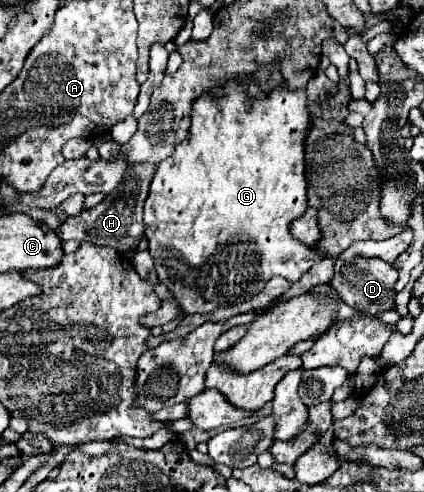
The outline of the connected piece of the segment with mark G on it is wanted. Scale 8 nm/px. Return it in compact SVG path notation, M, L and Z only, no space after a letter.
M271 63L271 67L259 67L259 71L253 71L251 77L259 84L260 88L267 92L263 99L247 99L244 88L239 81L227 81L225 89L229 90L223 97L215 97L215 95L201 95L195 103L193 103L193 111L191 111L191 127L189 127L189 135L187 139L183 139L171 157L167 157L165 161L161 161L157 165L155 177L151 181L151 191L149 197L145 201L145 237L149 241L149 251L151 257L155 259L155 265L167 265L167 259L179 259L177 251L185 249L189 245L189 237L197 235L197 233L209 233L209 235L217 235L219 239L231 239L231 237L243 237L247 235L247 239L253 243L253 247L257 249L257 253L261 253L261 265L263 267L277 267L277 275L285 275L289 281L299 281L303 277L303 273L307 273L307 269L311 269L313 263L321 261L322 255L311 249L309 245L303 245L299 241L295 241L289 233L289 225L299 219L305 211L307 211L307 181L305 181L305 137L307 131L311 129L311 117L309 117L309 107L307 107L307 93L305 89L299 91L287 91L287 87L283 87L283 75L279 75L279 63Z

